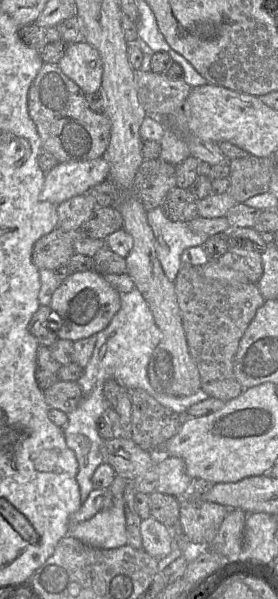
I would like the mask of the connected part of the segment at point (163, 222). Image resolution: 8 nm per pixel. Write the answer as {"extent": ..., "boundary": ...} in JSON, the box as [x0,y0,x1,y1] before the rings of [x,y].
{"extent":[148,207,208,282],"boundary":[[[162,207],[148,211],[148,223],[156,238],[156,252],[164,273],[175,282],[184,266],[182,253],[190,247],[203,246],[208,236],[193,232],[188,223],[170,220]]]}

